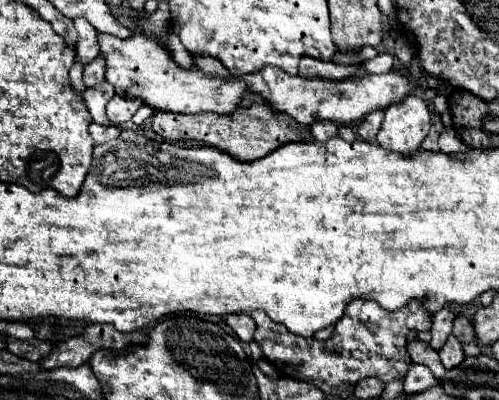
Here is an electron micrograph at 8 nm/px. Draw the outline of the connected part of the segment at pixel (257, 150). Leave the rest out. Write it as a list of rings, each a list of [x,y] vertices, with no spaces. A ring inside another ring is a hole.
[[[252,105],[250,109],[240,107],[234,115],[214,115],[214,113],[194,113],[194,115],[170,115],[166,111],[154,111],[152,129],[168,143],[178,141],[200,141],[204,145],[216,147],[236,161],[250,163],[266,157],[284,143],[314,141],[310,127],[286,119],[286,115],[274,115],[266,105]]]

